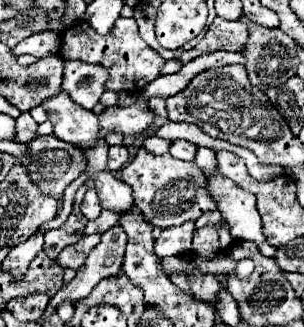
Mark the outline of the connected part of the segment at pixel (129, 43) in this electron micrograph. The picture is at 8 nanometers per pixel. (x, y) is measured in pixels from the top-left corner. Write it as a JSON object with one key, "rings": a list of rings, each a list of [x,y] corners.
{"rings":[[[119,17],[115,21],[115,27],[107,35],[99,35],[93,27],[85,27],[85,21],[75,23],[71,29],[67,29],[67,33],[63,33],[59,53],[63,59],[79,59],[85,63],[103,65],[109,71],[109,81],[105,83],[105,89],[127,93],[139,93],[147,83],[157,79],[159,69],[165,63],[157,51],[141,41],[135,19],[125,17]]]}

